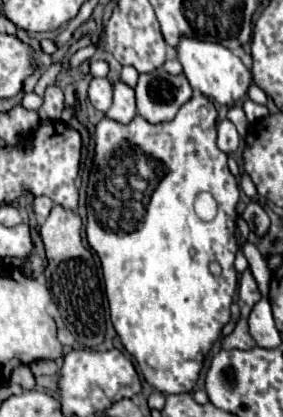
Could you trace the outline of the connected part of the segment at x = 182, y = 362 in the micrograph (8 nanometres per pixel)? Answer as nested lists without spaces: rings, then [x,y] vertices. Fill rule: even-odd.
[[[194,95],[168,123],[150,125],[146,119],[136,115],[128,125],[114,123],[108,117],[96,125],[96,153],[100,157],[96,163],[102,163],[112,155],[126,153],[128,149],[140,149],[144,155],[156,161],[156,177],[148,179],[146,183],[144,179],[128,177],[128,181],[138,183],[138,213],[134,231],[110,229],[96,219],[94,209],[88,209],[86,235],[90,247],[102,261],[112,325],[122,345],[138,361],[146,383],[150,383],[150,387],[162,395],[190,393],[194,389],[204,365],[204,357],[220,337],[222,327],[230,321],[230,305],[238,285],[238,275],[234,269],[234,255],[238,249],[234,223],[240,189],[226,165],[226,153],[222,153],[216,145],[216,115],[216,107],[206,95]],[[202,191],[210,191],[218,203],[218,215],[212,223],[200,221],[194,213],[194,199]],[[210,261],[214,261],[214,275],[208,269]]]

